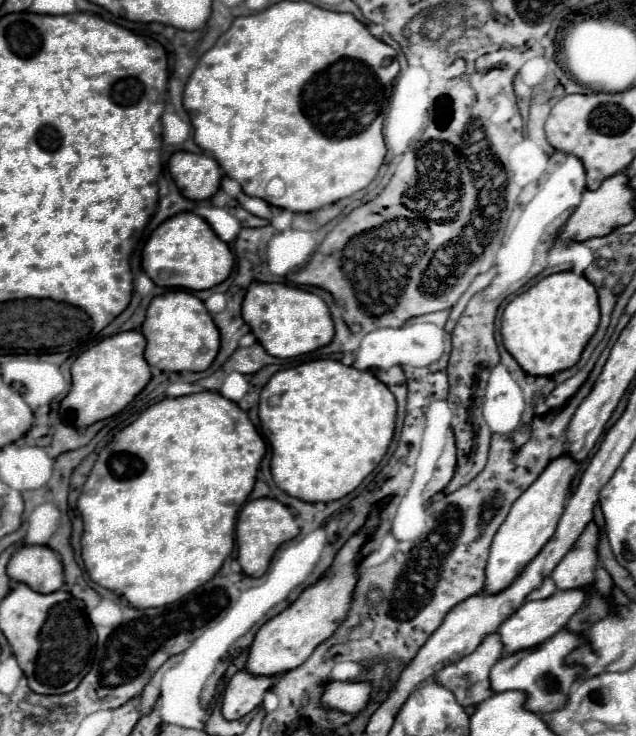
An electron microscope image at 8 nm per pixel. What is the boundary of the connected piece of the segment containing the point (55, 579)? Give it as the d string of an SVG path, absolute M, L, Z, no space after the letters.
M19 547L7 565L9 579L29 585L37 593L53 593L63 587L63 565L49 547Z

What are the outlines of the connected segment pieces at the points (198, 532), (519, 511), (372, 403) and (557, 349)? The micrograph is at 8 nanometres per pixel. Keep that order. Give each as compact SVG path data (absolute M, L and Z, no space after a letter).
M201 391L201 393L193 393L193 395L185 395L185 397L175 397L175 399L163 399L151 407L147 407L131 425L127 425L125 429L121 429L99 453L85 485L83 485L83 493L77 501L77 509L81 513L83 519L83 537L81 537L81 557L85 563L85 569L91 577L93 583L117 591L119 595L123 595L135 609L149 609L149 607L161 607L161 605L169 605L177 599L181 599L183 595L195 591L197 587L205 585L223 565L223 561L229 557L229 553L233 551L235 545L235 517L239 513L239 509L243 507L243 503L247 501L253 483L255 483L255 475L259 469L261 459L267 453L267 443L260 432L253 427L253 423L249 421L247 413L243 409L237 407L237 403L221 397L219 393L213 391Z
M561 455L559 459L551 461L545 467L545 471L539 475L539 479L513 503L507 519L503 521L493 539L491 553L487 559L485 589L483 589L487 595L495 595L507 589L529 565L529 561L543 549L543 545L553 537L557 521L565 507L565 495L569 493L571 481L577 471L579 465L569 455Z
M317 359L317 361L309 361L303 363L299 367L293 369L283 369L277 371L267 385L261 391L261 399L259 399L259 421L261 421L261 431L267 437L269 445L271 445L271 475L273 481L277 483L277 487L285 493L289 493L291 497L297 497L301 501L309 501L309 503L317 503L317 501L335 501L341 499L345 495L349 495L353 489L357 489L361 485L361 481L379 465L379 461L383 459L391 439L393 439L393 431L395 431L395 413L397 413L397 403L393 393L389 393L387 385L381 385L381 381L377 381L377 377L369 371L359 371L355 367L347 367L341 361L333 361L333 359Z
M573 271L553 273L531 285L525 293L507 303L501 319L505 349L529 375L553 375L573 367L587 341L599 325L599 303L595 287Z

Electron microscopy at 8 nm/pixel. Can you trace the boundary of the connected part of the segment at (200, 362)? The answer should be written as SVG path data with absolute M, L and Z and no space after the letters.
M181 289L157 295L149 303L141 333L147 339L147 363L161 371L205 371L219 351L219 331L203 301Z

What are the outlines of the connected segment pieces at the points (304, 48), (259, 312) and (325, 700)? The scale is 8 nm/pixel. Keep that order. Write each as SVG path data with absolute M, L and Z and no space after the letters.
M281 1L275 3L267 9L263 9L257 15L247 15L247 17L237 17L233 19L231 27L217 39L217 43L199 59L195 71L191 73L187 85L185 85L185 95L183 95L183 105L191 115L191 123L195 127L195 143L209 151L223 171L239 181L243 191L247 195L261 197L269 201L275 207L289 209L295 213L307 213L315 211L323 205L335 203L339 199L351 197L353 193L365 189L377 175L383 159L385 159L385 143L383 143L383 113L387 107L387 101L391 97L393 89L393 79L399 73L399 63L397 63L397 53L393 47L387 43L379 41L373 37L363 23L359 23L351 13L335 13L321 9L313 3L307 1Z
M251 283L243 301L243 319L267 353L281 359L321 349L331 343L335 333L329 309L321 297L281 283Z
M329 679L323 687L321 705L329 711L359 713L371 699L373 685L369 681L337 681Z

